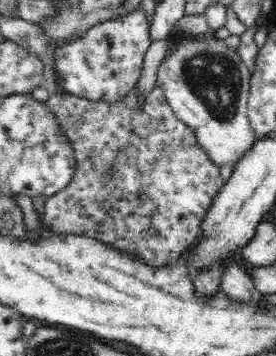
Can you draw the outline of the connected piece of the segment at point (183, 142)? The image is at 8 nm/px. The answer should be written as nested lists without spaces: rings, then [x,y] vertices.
[[[137,82],[121,99],[117,97],[117,99],[111,99],[111,101],[107,101],[106,99],[91,100],[83,96],[67,94],[63,91],[53,91],[48,95],[43,104],[45,104],[45,108],[57,120],[57,132],[71,146],[73,167],[71,167],[71,179],[69,179],[69,183],[63,189],[59,189],[53,195],[46,197],[41,222],[52,233],[85,234],[95,239],[100,239],[113,247],[133,251],[135,255],[146,259],[146,262],[151,265],[167,265],[169,261],[175,261],[179,257],[179,253],[185,251],[192,244],[197,243],[205,221],[204,218],[207,216],[223,180],[220,177],[221,167],[210,158],[210,153],[200,143],[197,130],[187,125],[185,121],[175,115],[163,90],[155,86],[151,91],[145,91],[145,93],[142,91],[139,88],[139,82]]]

